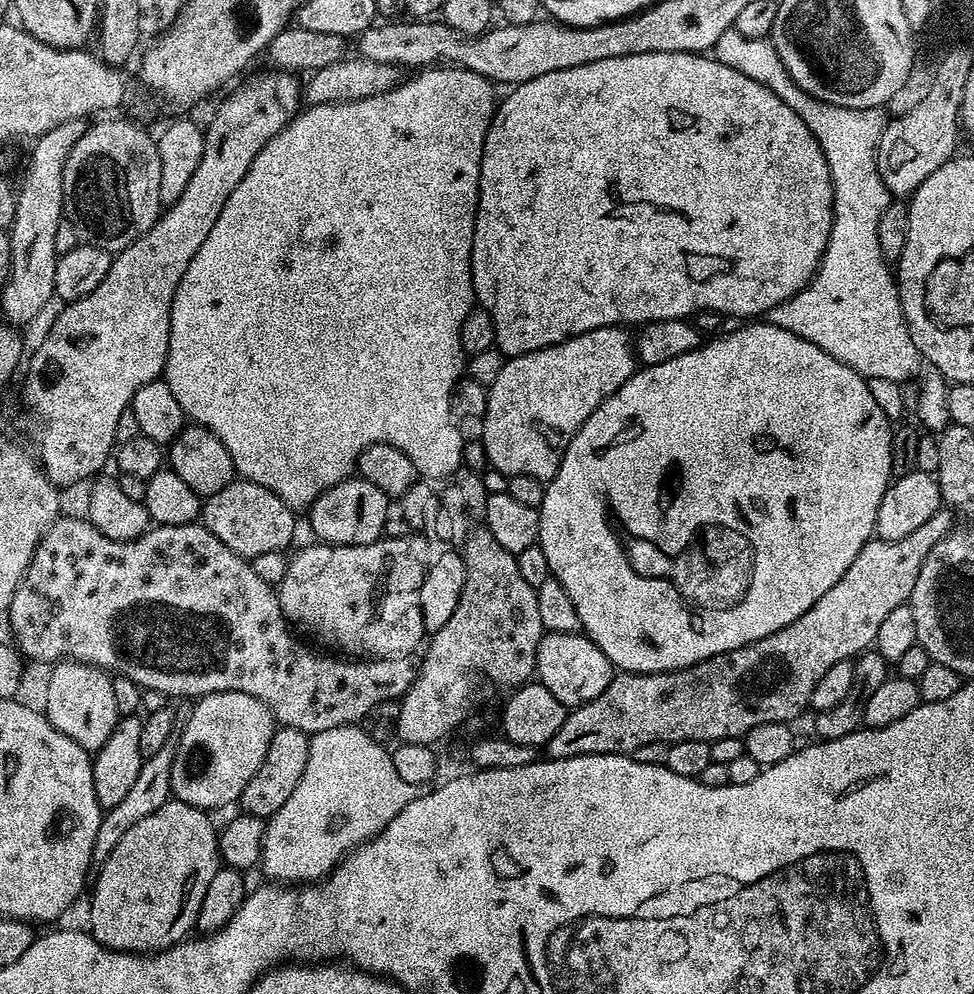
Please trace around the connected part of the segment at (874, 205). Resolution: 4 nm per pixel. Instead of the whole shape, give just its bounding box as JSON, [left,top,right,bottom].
[714,26,922,382]

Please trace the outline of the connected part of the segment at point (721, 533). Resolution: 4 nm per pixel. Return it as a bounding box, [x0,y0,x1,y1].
[616,520,756,616]

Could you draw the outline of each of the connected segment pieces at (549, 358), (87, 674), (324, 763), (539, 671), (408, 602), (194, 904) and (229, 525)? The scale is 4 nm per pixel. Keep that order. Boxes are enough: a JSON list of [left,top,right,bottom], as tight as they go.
[[484,327,638,482],[44,662,121,754],[262,724,414,882],[535,632,614,706],[278,534,430,658],[87,798,222,954],[202,478,297,558]]

